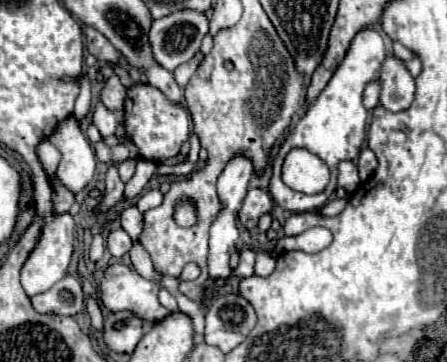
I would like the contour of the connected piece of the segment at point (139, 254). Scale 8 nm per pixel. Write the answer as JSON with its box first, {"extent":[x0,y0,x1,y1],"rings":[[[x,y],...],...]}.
{"extent":[130,241,160,285],"rings":[[[136,241],[130,249],[130,257],[132,257],[132,265],[134,269],[148,281],[154,281],[156,285],[160,285],[160,273],[152,267],[152,261],[150,261],[150,255],[144,251],[144,247]]]}

